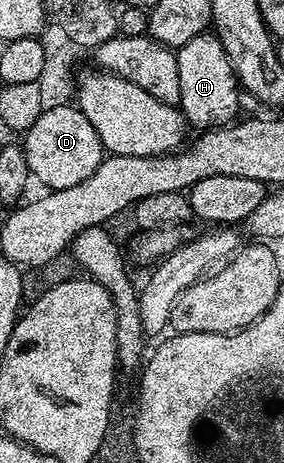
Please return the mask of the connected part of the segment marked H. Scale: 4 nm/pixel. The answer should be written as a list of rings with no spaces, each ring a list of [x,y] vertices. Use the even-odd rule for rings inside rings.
[[[207,33],[192,37],[192,41],[177,48],[176,54],[180,65],[180,110],[186,116],[187,124],[191,128],[213,129],[235,122],[240,84],[218,36]]]

